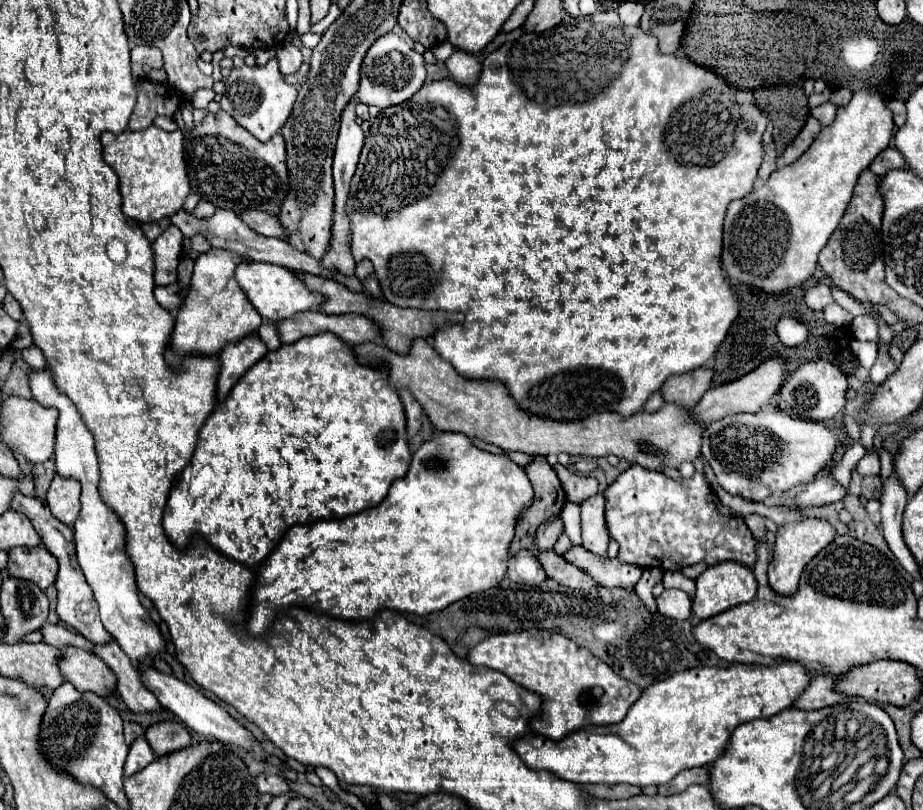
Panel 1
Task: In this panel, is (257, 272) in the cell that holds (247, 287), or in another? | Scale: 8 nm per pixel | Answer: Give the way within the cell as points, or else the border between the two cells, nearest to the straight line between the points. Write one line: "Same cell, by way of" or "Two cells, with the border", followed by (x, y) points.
Same cell, by way of (247, 285)

